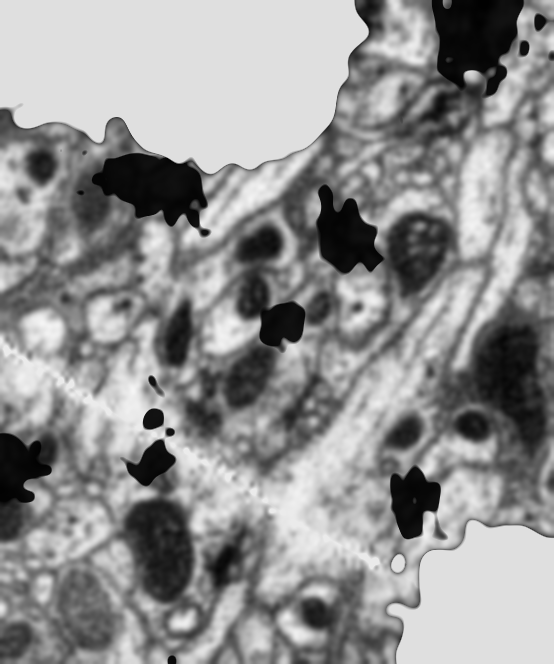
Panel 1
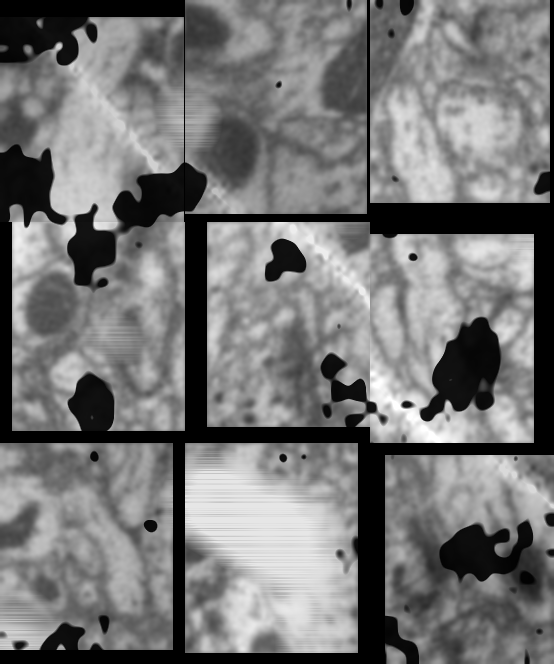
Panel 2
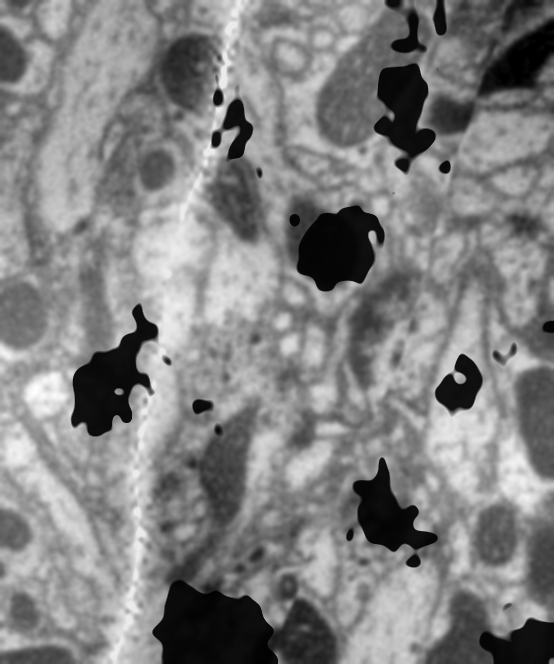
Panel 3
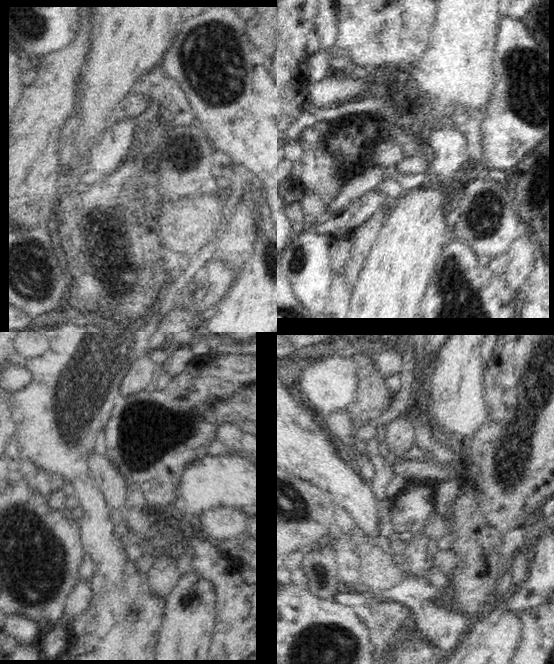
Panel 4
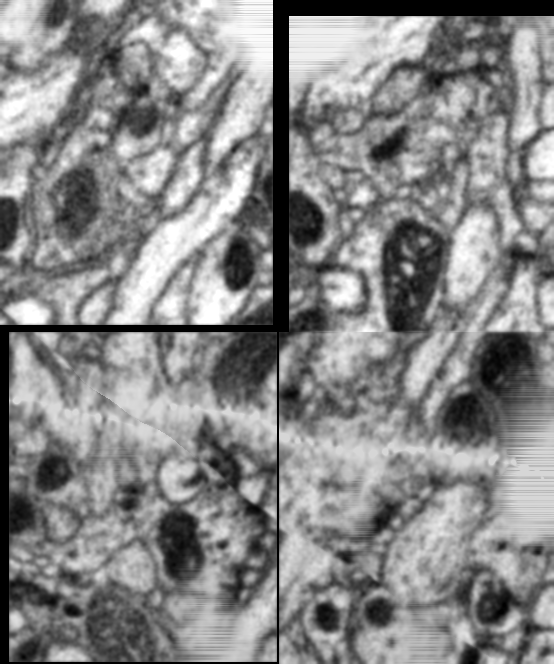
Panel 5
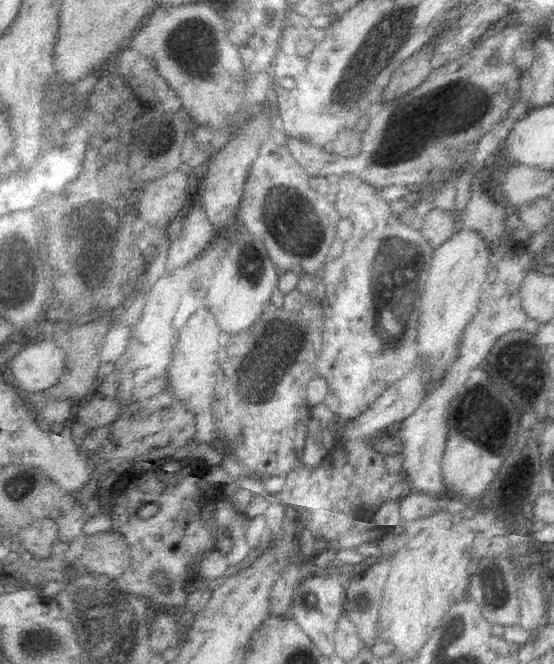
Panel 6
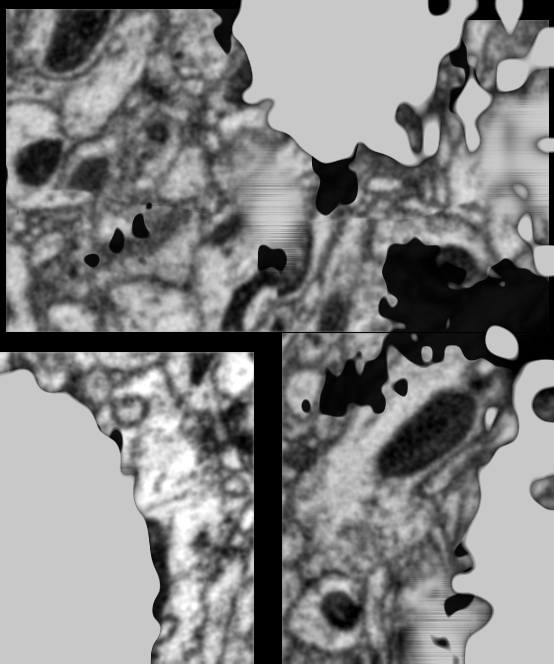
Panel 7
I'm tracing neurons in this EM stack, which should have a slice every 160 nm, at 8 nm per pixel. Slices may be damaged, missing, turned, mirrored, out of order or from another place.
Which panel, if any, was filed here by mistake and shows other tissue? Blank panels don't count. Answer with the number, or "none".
none

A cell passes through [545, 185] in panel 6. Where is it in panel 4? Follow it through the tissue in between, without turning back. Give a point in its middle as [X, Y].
[228, 521]

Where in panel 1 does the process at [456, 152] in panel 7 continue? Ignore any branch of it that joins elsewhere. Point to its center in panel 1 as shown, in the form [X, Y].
[480, 192]

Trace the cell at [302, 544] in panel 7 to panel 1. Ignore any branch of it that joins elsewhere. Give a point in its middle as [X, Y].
[201, 652]

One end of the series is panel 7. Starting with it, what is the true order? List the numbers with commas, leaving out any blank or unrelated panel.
7, 1, 5, 6, 4, 3, 2

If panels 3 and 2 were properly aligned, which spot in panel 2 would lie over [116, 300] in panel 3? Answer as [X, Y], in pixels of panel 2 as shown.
[151, 281]

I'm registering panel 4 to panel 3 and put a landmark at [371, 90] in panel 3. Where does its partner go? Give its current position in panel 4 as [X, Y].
[86, 401]

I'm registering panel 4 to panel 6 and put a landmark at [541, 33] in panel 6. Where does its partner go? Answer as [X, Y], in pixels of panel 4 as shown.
[226, 387]

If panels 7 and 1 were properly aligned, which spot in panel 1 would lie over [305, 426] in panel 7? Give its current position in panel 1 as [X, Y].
[277, 419]

